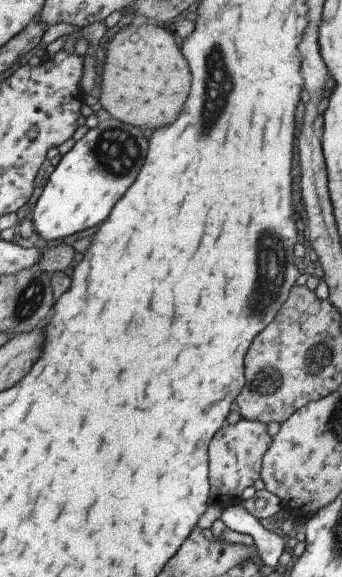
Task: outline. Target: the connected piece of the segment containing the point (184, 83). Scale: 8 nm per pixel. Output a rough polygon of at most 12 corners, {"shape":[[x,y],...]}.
{"shape":[[174,34],[108,39],[100,101],[140,129],[174,123],[190,71]]}

